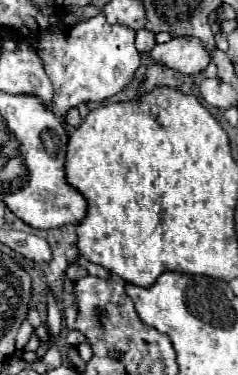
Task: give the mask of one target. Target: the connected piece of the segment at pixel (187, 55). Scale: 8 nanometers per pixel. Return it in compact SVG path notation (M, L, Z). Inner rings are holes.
M177 37L169 43L157 45L149 55L159 63L189 75L203 71L211 61L209 49L205 49L197 37Z

